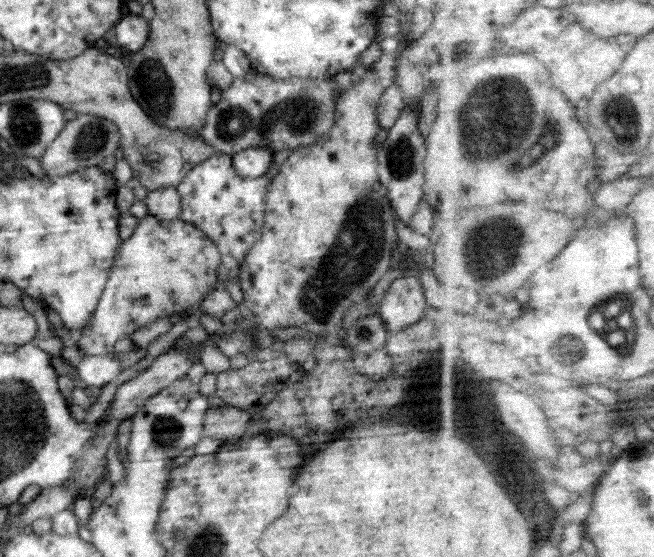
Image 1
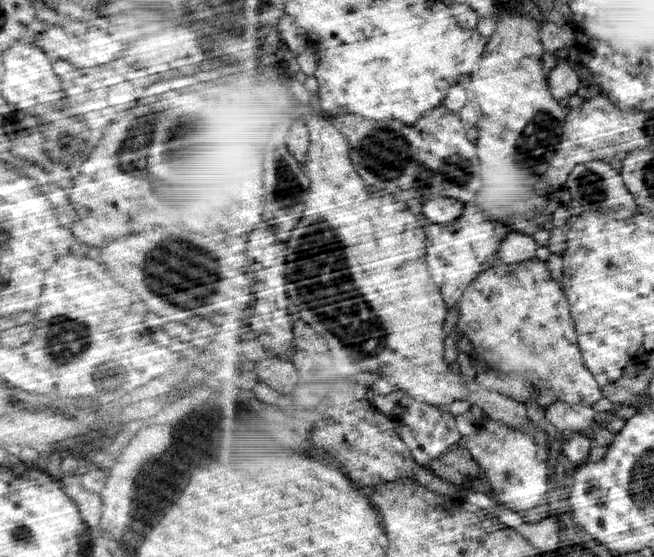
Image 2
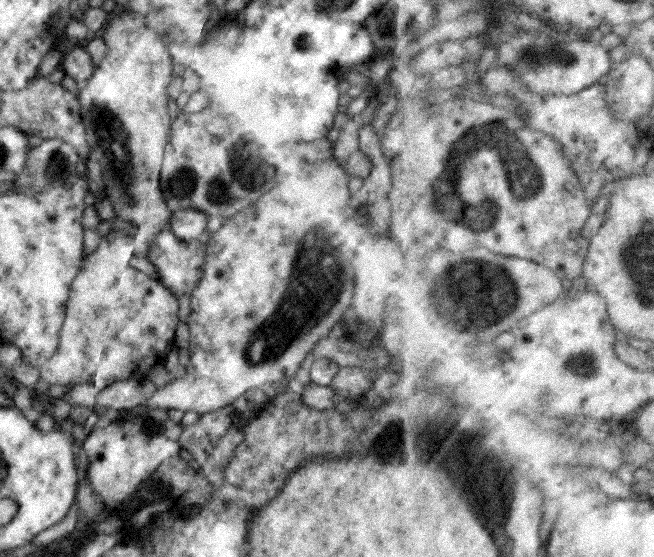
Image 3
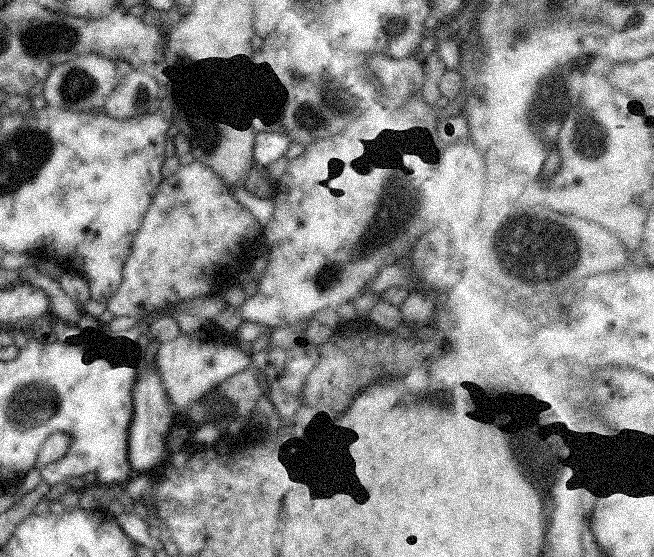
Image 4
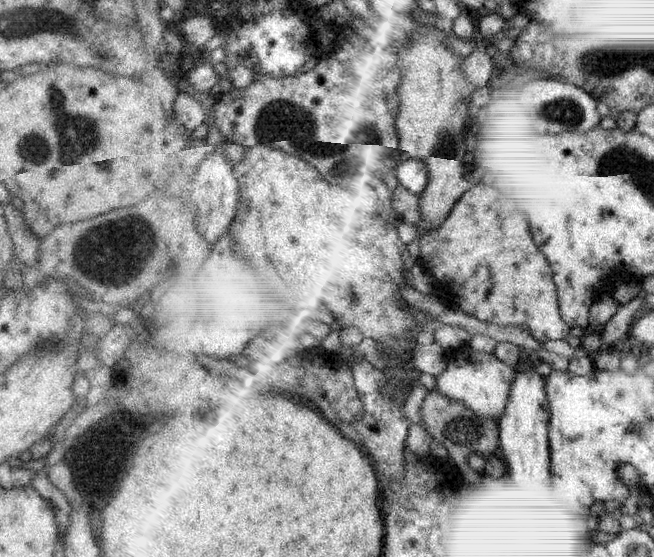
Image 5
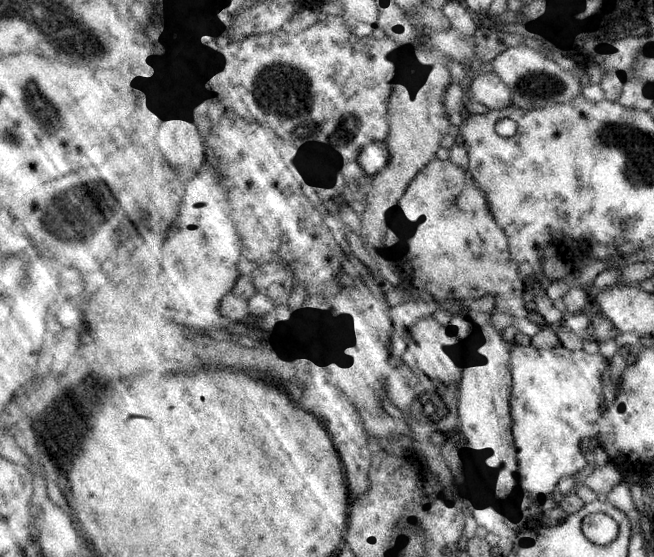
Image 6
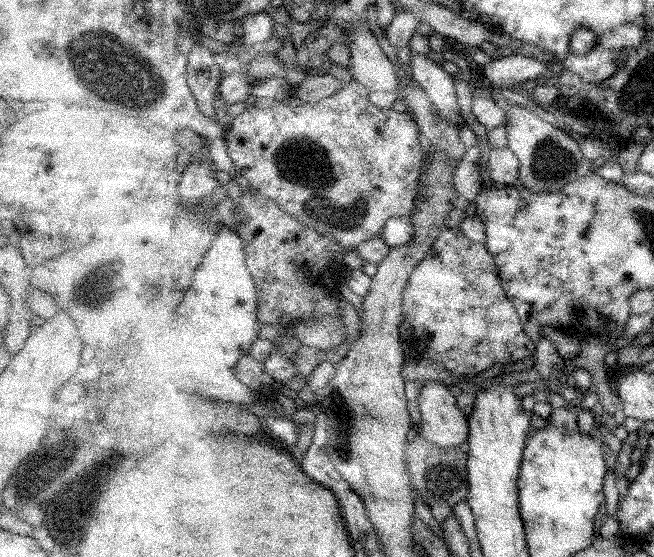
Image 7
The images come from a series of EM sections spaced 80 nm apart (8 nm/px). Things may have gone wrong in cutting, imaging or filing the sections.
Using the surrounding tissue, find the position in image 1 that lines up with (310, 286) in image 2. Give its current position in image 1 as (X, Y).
(372, 250)

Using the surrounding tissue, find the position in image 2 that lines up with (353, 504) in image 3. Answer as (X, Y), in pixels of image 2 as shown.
(283, 496)

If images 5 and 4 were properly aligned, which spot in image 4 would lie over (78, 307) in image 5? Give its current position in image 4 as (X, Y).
(578, 302)

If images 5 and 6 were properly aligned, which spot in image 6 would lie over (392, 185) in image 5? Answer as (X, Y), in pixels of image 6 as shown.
(349, 163)

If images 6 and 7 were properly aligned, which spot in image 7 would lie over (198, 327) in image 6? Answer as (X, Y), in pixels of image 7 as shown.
(208, 394)

